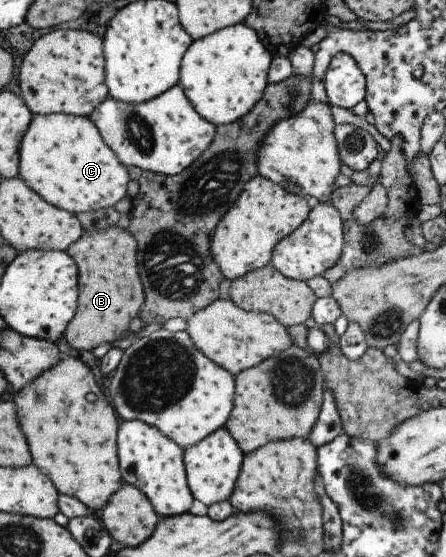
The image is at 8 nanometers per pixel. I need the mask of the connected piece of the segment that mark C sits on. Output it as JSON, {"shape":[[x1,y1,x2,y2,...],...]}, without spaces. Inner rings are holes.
{"shape":[[34,114,21,137,18,152,18,173,20,178,34,193,46,203,68,213,88,213,108,206,113,206,126,196,128,173,112,150,102,141,96,126,88,116,68,114]]}

